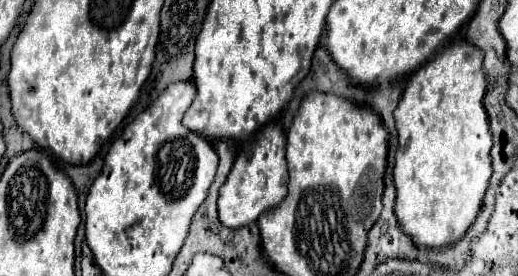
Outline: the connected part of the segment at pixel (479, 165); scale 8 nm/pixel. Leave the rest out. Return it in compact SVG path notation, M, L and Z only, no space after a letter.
M450 42L412 74L396 108L396 218L420 246L446 246L462 238L480 212L488 188L492 134L482 106L486 94L482 58L484 52L472 42Z

